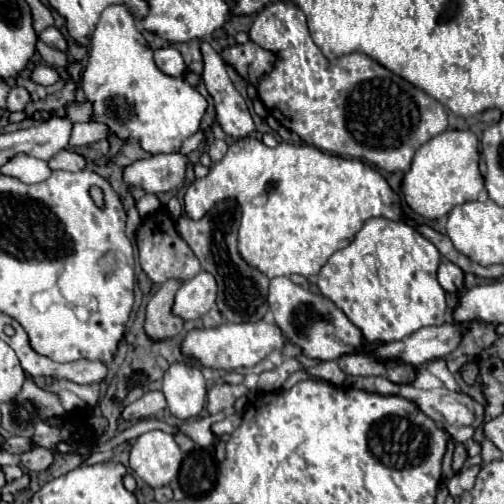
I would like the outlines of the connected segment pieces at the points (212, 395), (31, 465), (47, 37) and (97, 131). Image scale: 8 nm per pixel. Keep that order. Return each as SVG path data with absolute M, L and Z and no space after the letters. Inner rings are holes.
M213 384L207 394L207 412L233 412L233 402L241 396L247 396L247 388L243 384L231 386L231 384Z
M31 448L31 450L27 450L27 452L21 454L21 462L23 462L23 466L27 470L41 472L41 470L45 470L45 468L51 466L53 454L47 448Z
M55 26L45 28L45 30L39 34L39 38L41 38L47 46L51 46L51 48L57 48L57 50L65 50L65 48L67 48L67 40L63 38L63 34L61 34Z
M83 122L83 124L73 124L71 130L71 140L69 146L83 146L83 144L93 144L101 138L107 138L107 128L97 122ZM105 130L105 132L103 132Z

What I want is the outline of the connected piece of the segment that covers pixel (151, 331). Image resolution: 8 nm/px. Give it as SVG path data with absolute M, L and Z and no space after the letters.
M177 280L165 282L149 300L145 314L145 332L151 340L161 342L171 336L177 336L183 328L183 320L171 314L175 292L181 284Z

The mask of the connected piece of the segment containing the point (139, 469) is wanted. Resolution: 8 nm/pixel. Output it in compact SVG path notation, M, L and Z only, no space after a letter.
M151 430L131 444L129 468L145 484L157 488L177 479L183 458L173 434Z

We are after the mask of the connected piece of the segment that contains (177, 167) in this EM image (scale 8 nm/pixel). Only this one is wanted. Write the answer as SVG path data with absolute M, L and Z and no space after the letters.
M179 152L149 156L127 166L123 178L127 184L151 194L171 192L183 184L187 162L189 158Z

